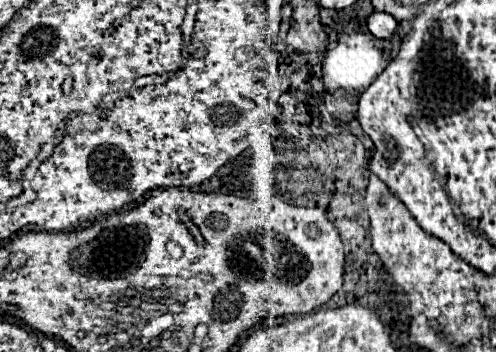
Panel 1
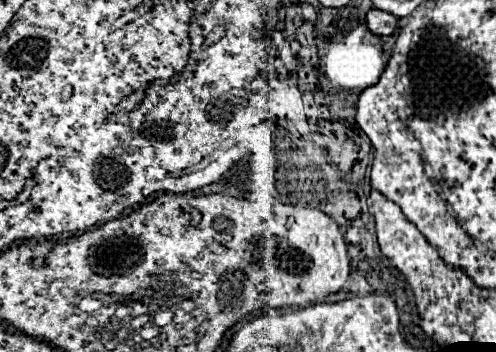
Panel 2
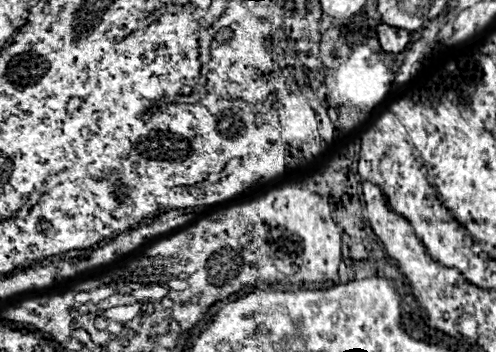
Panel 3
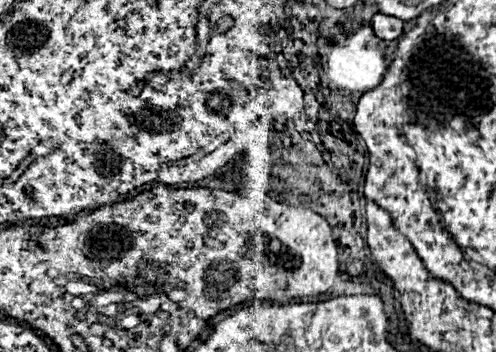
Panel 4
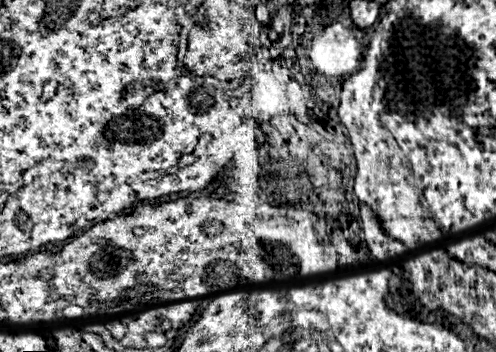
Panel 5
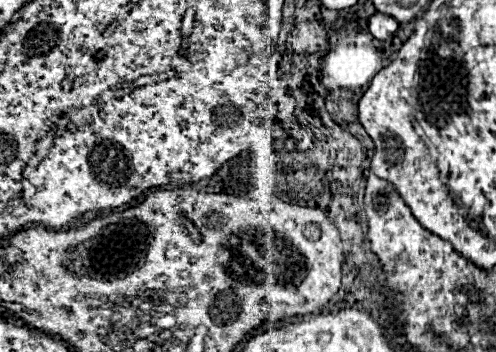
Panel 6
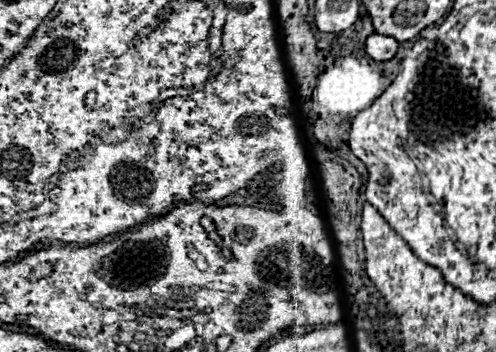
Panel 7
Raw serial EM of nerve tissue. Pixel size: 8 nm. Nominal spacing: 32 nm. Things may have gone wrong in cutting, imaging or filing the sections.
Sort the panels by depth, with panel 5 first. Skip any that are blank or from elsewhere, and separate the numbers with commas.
5, 3, 4, 2, 7, 1, 6

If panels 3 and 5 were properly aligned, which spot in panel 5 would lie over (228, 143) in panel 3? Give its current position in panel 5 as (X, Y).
(199, 120)

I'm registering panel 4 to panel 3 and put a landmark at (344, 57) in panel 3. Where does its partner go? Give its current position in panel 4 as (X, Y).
(339, 43)

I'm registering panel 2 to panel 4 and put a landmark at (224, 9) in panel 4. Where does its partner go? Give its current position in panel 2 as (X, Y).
(218, 16)

